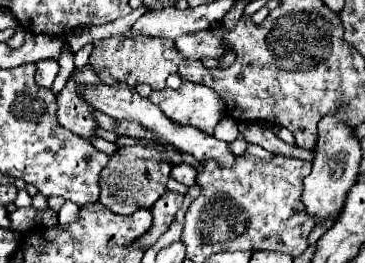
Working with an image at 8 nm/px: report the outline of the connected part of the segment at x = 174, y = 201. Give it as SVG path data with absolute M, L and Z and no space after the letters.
M165 191L159 201L151 207L153 209L153 225L151 231L147 235L143 235L143 239L139 239L139 247L151 247L171 225L175 213L179 211L183 203L183 195L181 193L173 193L173 191Z

